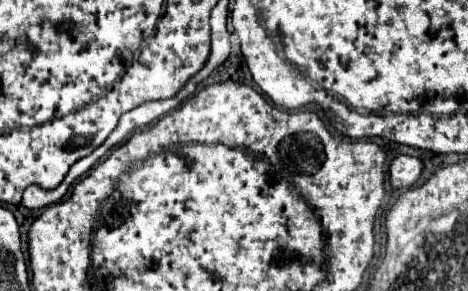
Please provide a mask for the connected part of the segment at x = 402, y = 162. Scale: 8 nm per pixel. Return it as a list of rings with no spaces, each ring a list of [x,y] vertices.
[[[398,156],[390,164],[390,184],[392,188],[412,188],[422,176],[424,164],[414,156]]]

